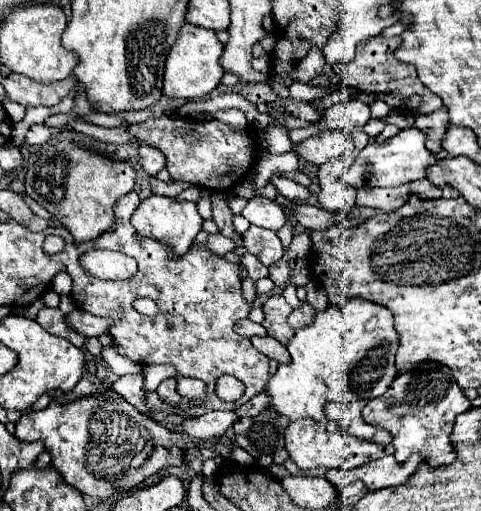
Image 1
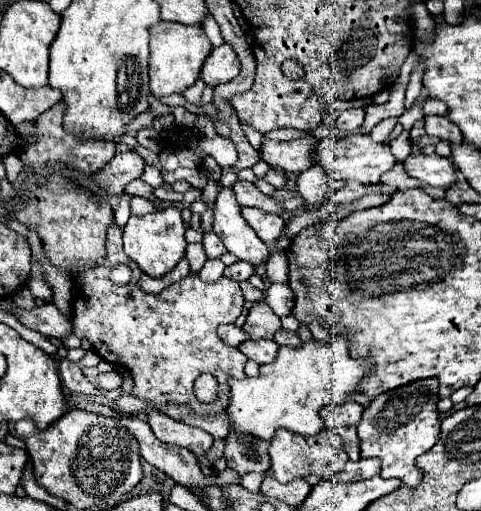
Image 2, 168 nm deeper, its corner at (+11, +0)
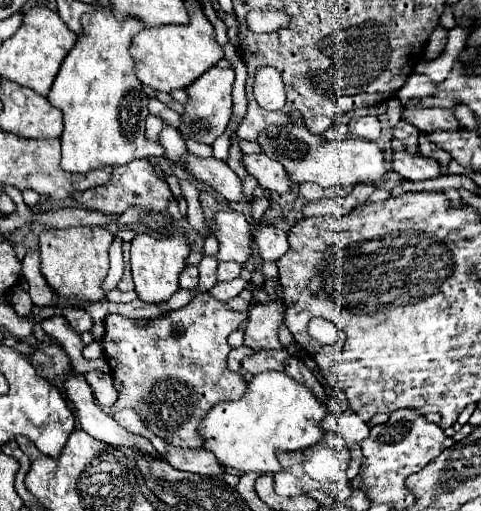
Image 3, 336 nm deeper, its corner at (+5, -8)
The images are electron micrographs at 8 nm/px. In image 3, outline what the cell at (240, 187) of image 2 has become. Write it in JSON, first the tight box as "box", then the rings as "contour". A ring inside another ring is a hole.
{"box":[186,154,246,202],"contour":[[[194,154],[186,156],[188,170],[218,190],[228,202],[246,202],[242,198],[242,180],[230,170],[230,166],[216,158],[198,158]]]}

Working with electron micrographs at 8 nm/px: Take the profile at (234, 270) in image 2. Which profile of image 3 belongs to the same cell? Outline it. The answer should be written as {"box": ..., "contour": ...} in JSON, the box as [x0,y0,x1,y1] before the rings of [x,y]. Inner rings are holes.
{"box":[210,276,248,302],"contour":[[[238,276],[238,278],[234,278],[234,280],[214,284],[214,288],[210,290],[210,294],[212,294],[214,298],[218,298],[218,300],[226,302],[226,300],[230,300],[230,298],[238,296],[244,288],[248,288],[248,280],[244,280],[244,278],[240,278],[240,276]]]}

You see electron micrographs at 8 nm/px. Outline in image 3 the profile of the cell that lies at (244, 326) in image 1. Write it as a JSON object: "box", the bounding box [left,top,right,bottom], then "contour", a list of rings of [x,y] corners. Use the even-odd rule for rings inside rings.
{"box":[228,346,254,370],"contour":[[[248,346],[232,348],[230,354],[228,354],[228,366],[230,366],[232,370],[240,370],[240,362],[242,362],[242,358],[246,358],[246,356],[250,356],[250,354],[254,354],[254,352],[252,352]]]}

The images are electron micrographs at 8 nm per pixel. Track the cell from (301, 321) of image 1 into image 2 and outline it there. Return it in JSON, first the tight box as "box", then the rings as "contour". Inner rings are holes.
{"box":[274,330,302,348],"contour":[[[286,330],[276,332],[274,342],[276,342],[278,346],[288,346],[288,348],[298,348],[298,346],[302,346],[302,340],[298,338],[298,334],[294,334],[294,332],[286,332]]]}

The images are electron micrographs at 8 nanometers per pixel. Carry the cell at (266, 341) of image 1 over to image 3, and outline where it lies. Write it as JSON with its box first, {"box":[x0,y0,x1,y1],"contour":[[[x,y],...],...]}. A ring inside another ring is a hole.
{"box":[242,350,290,374],"contour":[[[260,350],[254,352],[250,358],[242,360],[242,370],[250,374],[260,374],[268,370],[284,370],[284,360],[290,354],[286,350]]]}

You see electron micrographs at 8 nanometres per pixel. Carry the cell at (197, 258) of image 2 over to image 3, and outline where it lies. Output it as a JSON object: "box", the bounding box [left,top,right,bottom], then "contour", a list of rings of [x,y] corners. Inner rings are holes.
{"box":[180,266,198,290],"contour":[[[186,266],[180,276],[180,288],[194,290],[198,286],[198,266]]]}

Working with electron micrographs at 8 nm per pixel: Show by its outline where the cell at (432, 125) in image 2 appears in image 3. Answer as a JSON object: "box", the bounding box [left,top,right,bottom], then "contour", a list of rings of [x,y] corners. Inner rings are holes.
{"box":[402,100,458,132],"contour":[[[412,100],[404,106],[402,118],[414,124],[420,132],[434,132],[434,130],[458,130],[458,120],[454,118],[452,110],[444,108],[420,108],[418,100]]]}

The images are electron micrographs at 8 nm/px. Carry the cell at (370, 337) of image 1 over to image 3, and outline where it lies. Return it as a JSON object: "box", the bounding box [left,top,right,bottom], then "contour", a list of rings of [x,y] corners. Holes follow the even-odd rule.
{"box":[200,372,326,474],"contour":[[[262,372],[254,376],[240,400],[216,404],[202,420],[200,434],[204,438],[204,448],[214,452],[222,466],[232,466],[238,472],[274,474],[282,469],[276,456],[278,450],[302,450],[318,444],[324,438],[320,420],[326,416],[326,412],[326,404],[322,404],[316,394],[302,382],[294,382],[294,378],[290,378],[286,372]]]}

